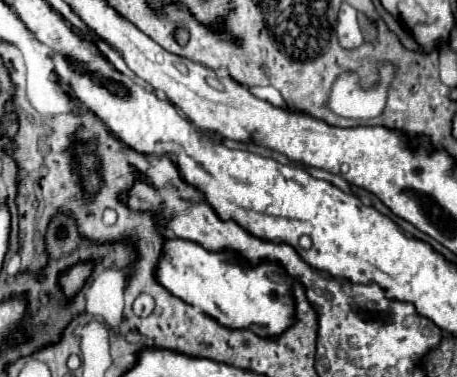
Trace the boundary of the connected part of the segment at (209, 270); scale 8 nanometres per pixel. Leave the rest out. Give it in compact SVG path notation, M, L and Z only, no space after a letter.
M175 237L165 243L157 281L185 303L199 307L203 313L231 329L249 329L261 337L275 337L295 321L291 277L275 261L263 261L261 265L251 267L227 251L209 253L197 243Z

